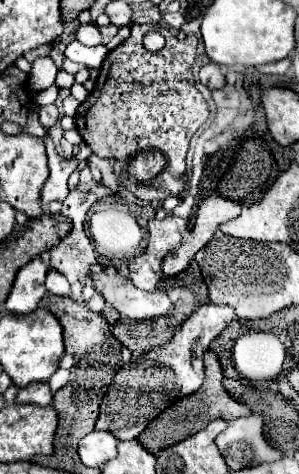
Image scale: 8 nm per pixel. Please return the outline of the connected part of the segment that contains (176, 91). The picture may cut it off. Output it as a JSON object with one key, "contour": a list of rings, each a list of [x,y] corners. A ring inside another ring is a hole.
{"contour":[[[133,24],[131,36],[107,54],[107,60],[103,62],[101,72],[95,80],[93,92],[77,110],[79,134],[83,136],[83,140],[91,146],[91,150],[97,156],[115,158],[119,164],[127,164],[129,158],[133,158],[141,150],[159,150],[161,154],[165,154],[165,158],[169,158],[169,164],[159,176],[155,176],[155,180],[147,184],[125,184],[127,190],[131,190],[141,200],[163,202],[167,196],[181,196],[185,190],[185,164],[183,162],[187,156],[189,140],[197,132],[197,128],[209,118],[209,106],[205,98],[199,94],[193,74],[191,74],[191,68],[195,62],[195,48],[197,48],[197,38],[193,34],[187,34],[185,40],[177,40],[165,26]],[[151,30],[157,30],[165,36],[165,46],[159,52],[151,52],[143,46],[143,38]]]}

